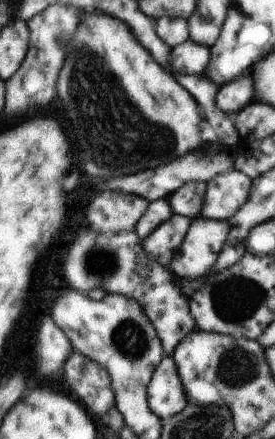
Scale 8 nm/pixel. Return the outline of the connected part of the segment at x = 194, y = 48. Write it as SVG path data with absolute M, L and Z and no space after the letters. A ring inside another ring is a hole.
M195 42L175 46L169 56L169 68L177 74L199 74L209 64L209 48Z

